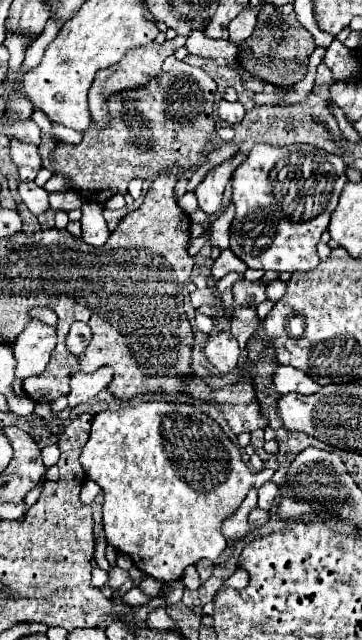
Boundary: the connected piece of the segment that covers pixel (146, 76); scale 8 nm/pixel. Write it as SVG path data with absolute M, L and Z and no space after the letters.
M175 37L173 41L165 41L161 45L155 45L155 43L149 43L145 47L139 47L135 49L131 55L123 57L123 61L119 61L117 65L111 65L109 69L101 69L101 73L97 73L95 81L93 81L93 89L89 89L89 109L91 109L91 117L95 123L99 123L101 127L107 123L109 119L109 113L107 113L107 105L103 103L105 101L105 95L111 95L111 93L119 93L123 89L133 89L133 87L141 87L145 83L149 83L151 77L155 77L159 71L161 71L161 65L163 61L173 55L173 51L177 47L185 45L185 37Z

